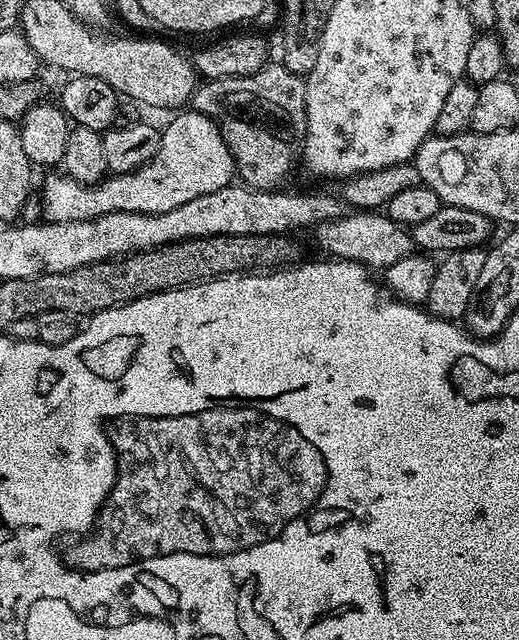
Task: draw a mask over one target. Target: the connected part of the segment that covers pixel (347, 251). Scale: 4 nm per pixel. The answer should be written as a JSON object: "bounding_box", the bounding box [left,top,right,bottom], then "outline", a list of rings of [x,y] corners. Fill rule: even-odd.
{"bounding_box":[315,210,414,270],"outline":[[[353,210],[337,220],[323,222],[315,229],[317,244],[322,253],[338,260],[354,260],[370,270],[390,268],[401,258],[414,255],[413,237],[402,225],[377,210]]]}

